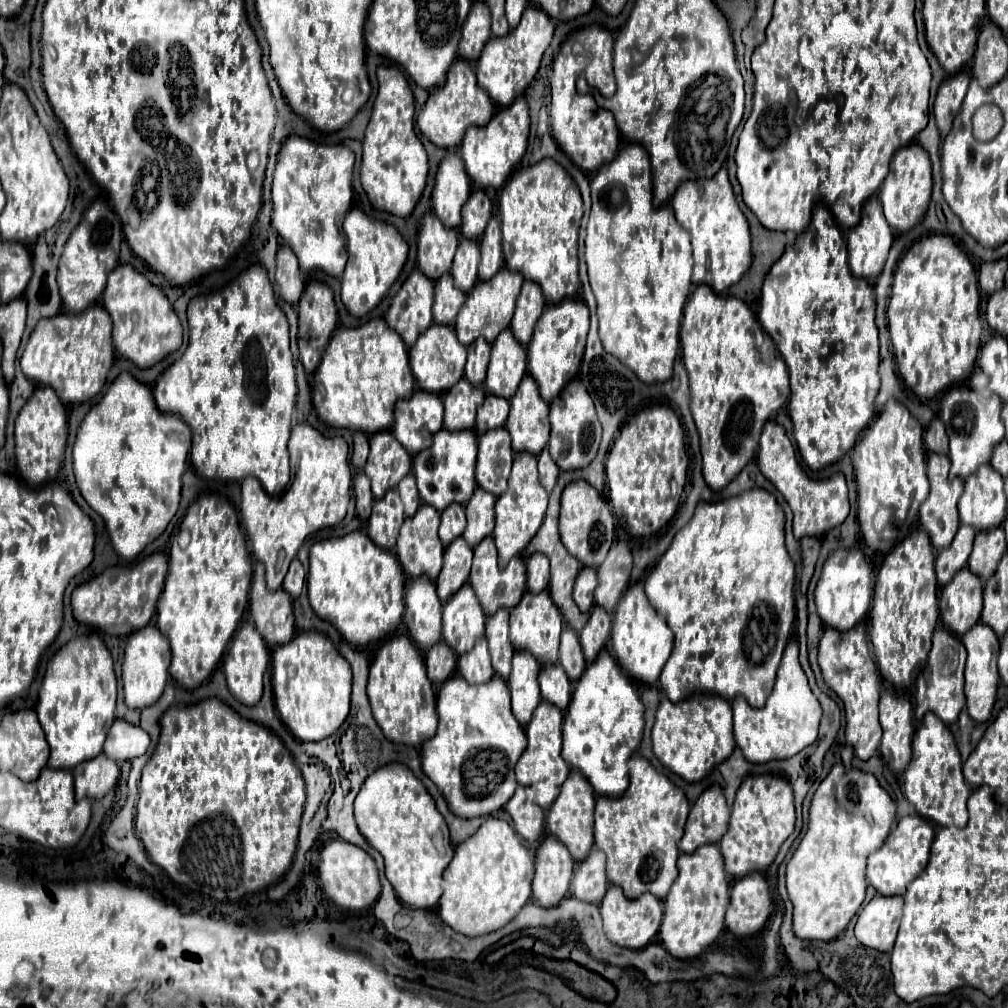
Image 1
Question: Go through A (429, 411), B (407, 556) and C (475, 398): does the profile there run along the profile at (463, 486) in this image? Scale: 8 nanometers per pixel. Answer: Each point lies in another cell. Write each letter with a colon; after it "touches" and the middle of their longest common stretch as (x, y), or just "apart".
A: touches (431, 443)
B: touches (431, 506)
C: touches (457, 431)

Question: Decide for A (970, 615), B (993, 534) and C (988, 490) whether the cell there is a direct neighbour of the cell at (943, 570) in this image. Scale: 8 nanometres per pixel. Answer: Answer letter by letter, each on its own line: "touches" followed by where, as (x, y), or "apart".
A: touches (953, 576)
B: touches (971, 548)
C: touches (969, 525)

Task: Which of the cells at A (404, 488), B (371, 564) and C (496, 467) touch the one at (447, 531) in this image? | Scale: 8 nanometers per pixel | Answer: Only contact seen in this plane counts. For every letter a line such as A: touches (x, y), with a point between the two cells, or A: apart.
A: apart
B: apart
C: apart

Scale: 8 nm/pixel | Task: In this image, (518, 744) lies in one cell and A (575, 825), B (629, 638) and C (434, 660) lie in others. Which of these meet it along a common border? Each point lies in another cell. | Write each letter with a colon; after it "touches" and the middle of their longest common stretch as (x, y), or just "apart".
A: apart
B: apart
C: touches (446, 679)

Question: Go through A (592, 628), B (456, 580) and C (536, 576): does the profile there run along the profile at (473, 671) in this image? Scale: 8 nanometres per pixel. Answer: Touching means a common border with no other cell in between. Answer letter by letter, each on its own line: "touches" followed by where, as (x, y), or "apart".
A: apart
B: apart
C: apart

